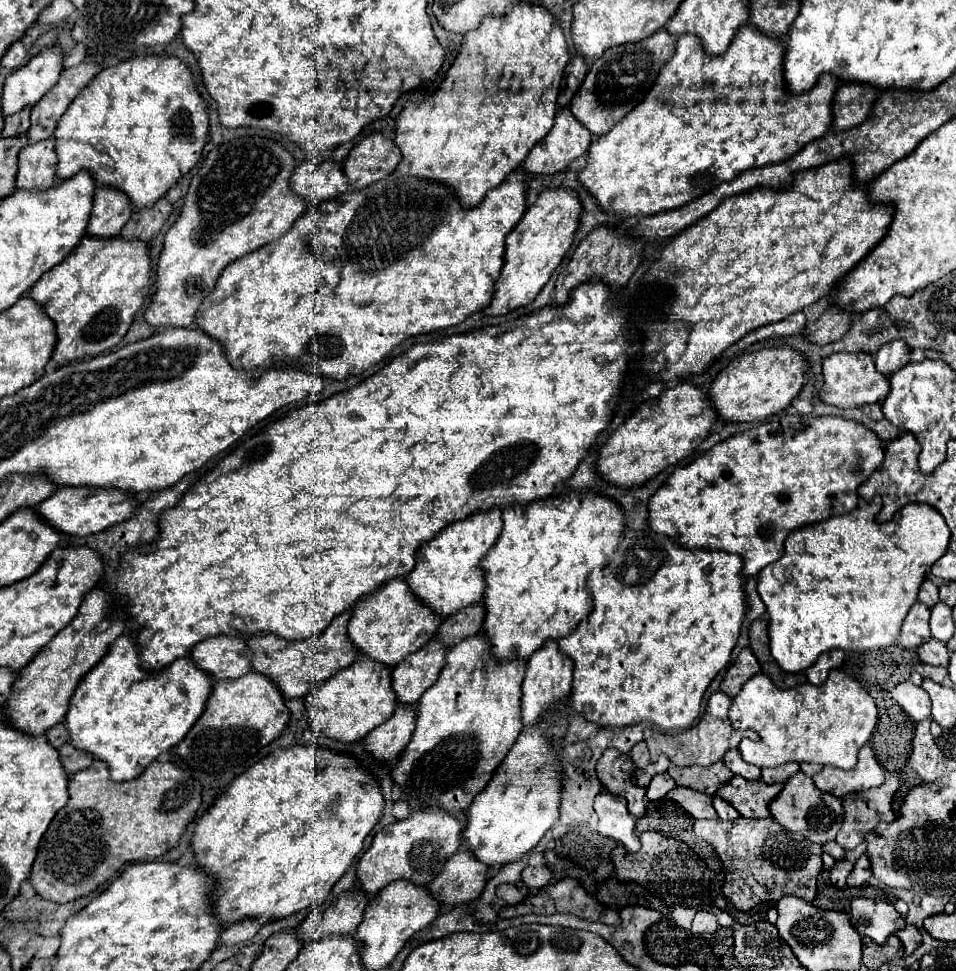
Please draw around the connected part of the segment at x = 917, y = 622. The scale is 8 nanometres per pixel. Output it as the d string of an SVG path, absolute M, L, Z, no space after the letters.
M916 601L904 623L902 623L902 631L900 631L900 645L906 649L916 649L922 643L926 643L930 639L930 627L928 627L928 619L930 619L930 609Z

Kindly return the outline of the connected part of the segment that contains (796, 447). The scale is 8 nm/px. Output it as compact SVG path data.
M778 415L714 445L686 467L678 467L650 497L648 527L686 549L740 555L744 565L742 577L752 577L782 557L784 539L790 531L852 511L858 505L858 485L880 467L882 459L884 449L880 439L856 421L844 417Z

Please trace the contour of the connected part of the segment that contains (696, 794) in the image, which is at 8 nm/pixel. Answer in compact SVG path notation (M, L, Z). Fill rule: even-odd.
M676 787L666 797L676 801L692 819L718 819L716 811L712 807L710 795L704 795L700 791L686 789L686 787Z

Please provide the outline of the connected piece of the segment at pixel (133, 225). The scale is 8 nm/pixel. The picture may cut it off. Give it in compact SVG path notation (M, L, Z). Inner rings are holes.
M160 199L160 203L156 203L156 207L148 207L148 211L134 211L128 223L122 227L120 235L124 239L150 243L152 237L166 223L170 213L172 213L172 205L168 205L166 199Z

